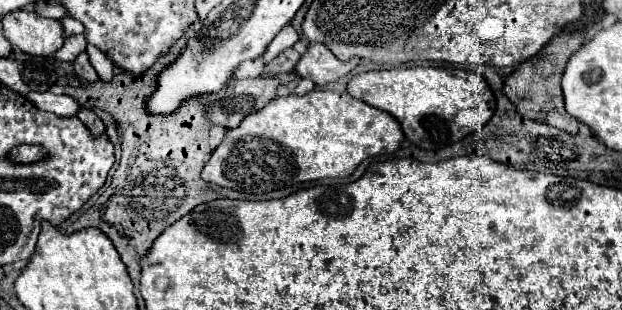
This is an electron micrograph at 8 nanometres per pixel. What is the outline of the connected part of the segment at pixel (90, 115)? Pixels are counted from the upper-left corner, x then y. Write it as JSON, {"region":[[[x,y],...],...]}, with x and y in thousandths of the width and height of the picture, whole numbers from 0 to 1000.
{"region":[[[133,348],[133,361],[127,368],[127,381],[130,381],[130,394],[140,406],[140,419],[146,426],[146,439],[159,439],[159,432],[169,426],[169,400],[162,394],[162,381],[159,381],[150,355]]]}

